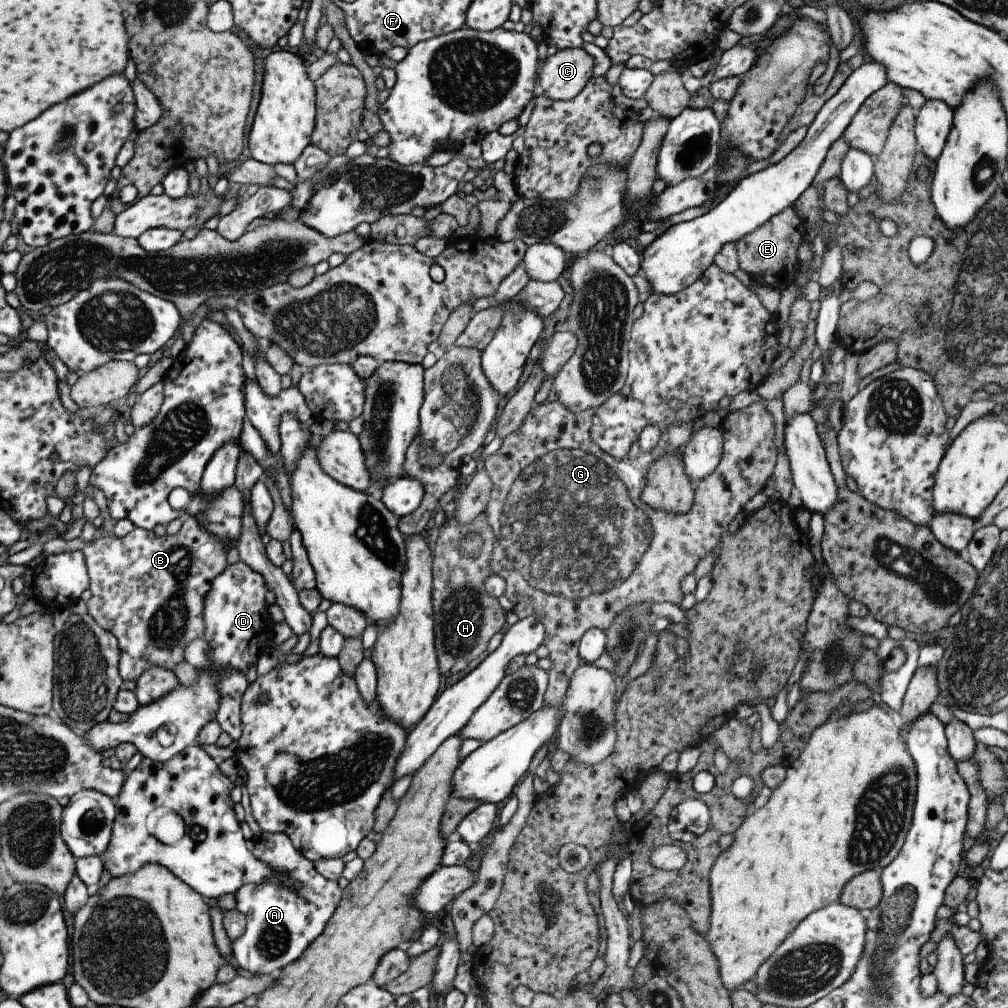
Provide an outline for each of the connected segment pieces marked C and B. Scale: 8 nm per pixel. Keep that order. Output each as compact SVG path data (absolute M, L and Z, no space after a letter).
M564 49L545 59L539 86L547 101L572 100L592 78L593 60L581 49Z
M185 516L182 526L174 536L157 537L152 531L134 527L123 537L112 534L86 542L79 536L65 542L59 537L44 544L42 553L53 555L78 551L84 557L91 598L85 602L88 616L115 639L119 650L118 674L123 680L135 681L148 667L158 665L172 672L181 663L183 650L191 640L202 638L202 607L213 578L226 564L228 544L201 527L195 518Z

